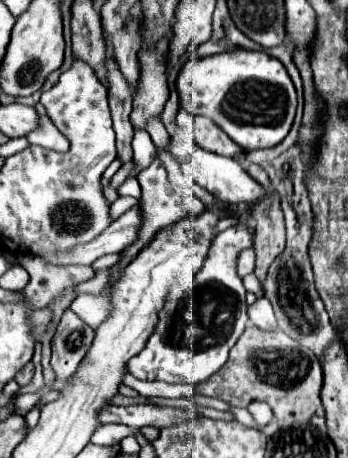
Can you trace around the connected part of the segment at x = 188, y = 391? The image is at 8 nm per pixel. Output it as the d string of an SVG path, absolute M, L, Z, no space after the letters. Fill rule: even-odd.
M125 373L123 375L123 385L135 389L139 395L145 395L145 397L189 397L193 399L197 395L195 387L191 385L169 385L169 383L159 383L159 381L139 381L135 379L131 373Z

